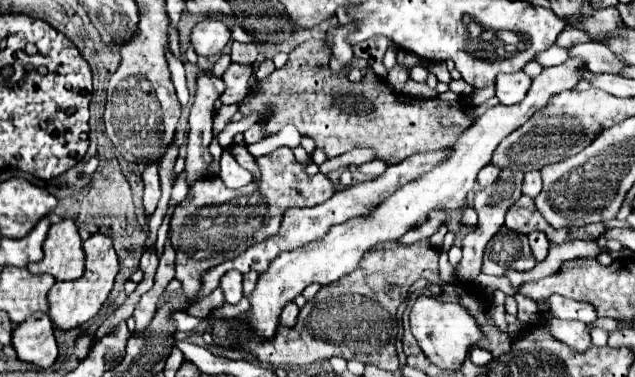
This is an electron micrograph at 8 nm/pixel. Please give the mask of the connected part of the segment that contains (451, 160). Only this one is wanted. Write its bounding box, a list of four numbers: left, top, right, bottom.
[230,58,586,342]

